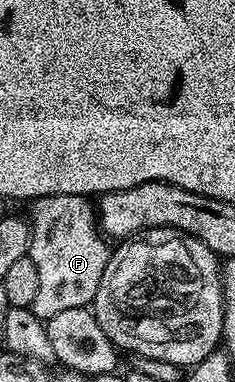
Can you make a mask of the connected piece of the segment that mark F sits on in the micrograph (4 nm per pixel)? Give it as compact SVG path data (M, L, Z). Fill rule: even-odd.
M51 194L48 198L35 199L31 206L32 211L26 215L28 228L26 257L34 260L38 268L38 296L34 296L30 309L37 317L47 320L58 312L66 312L66 308L88 306L95 299L98 284L102 284L102 272L106 272L110 245L108 246L107 242L109 239L102 233L98 210L91 197L83 194Z

